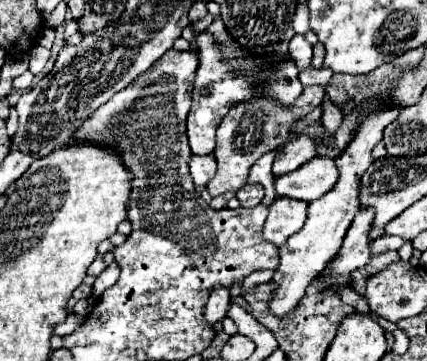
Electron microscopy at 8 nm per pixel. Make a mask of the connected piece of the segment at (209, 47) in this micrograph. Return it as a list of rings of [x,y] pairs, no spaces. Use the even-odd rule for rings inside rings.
[[[217,16],[207,30],[197,34],[197,54],[199,54],[199,68],[195,72],[195,78],[199,86],[193,88],[193,94],[191,94],[193,104],[187,116],[187,136],[189,136],[189,146],[193,154],[213,152],[215,130],[221,124],[221,120],[229,114],[229,110],[235,108],[237,104],[249,102],[255,96],[265,96],[277,104],[289,106],[303,92],[303,84],[299,82],[299,76],[297,76],[299,70],[291,56],[267,62],[263,60],[263,56],[259,58],[249,54],[227,32],[221,16]],[[261,80],[271,80],[271,84]]]

